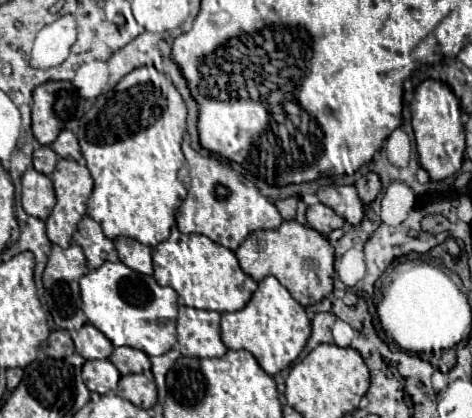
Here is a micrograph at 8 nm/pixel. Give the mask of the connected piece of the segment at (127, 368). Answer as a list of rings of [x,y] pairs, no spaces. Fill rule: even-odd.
[[[116,347],[110,355],[110,361],[116,365],[120,375],[148,373],[148,369],[150,369],[150,357],[132,347]]]

